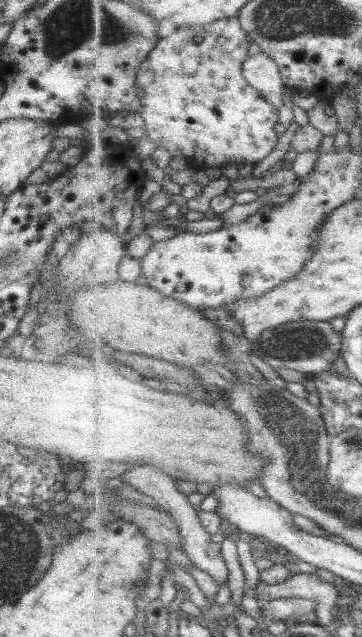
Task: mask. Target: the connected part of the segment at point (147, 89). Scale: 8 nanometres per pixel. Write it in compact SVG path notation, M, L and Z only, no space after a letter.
M233 16L229 19L214 21L205 24L203 27L184 27L176 29L170 36L159 39L157 47L149 54L149 58L138 69L138 95L143 102L142 110L138 113L135 120L139 121L148 135L156 144L157 148L162 148L171 153L172 156L185 156L196 160L198 164L204 164L207 167L219 167L220 169L230 165L248 164L248 162L256 163L264 160L268 154L272 154L272 150L276 148L276 130L274 126L278 124L278 109L263 97L257 89L246 80L243 68L248 58L248 46L250 46L251 38L249 33L242 28L239 16Z

